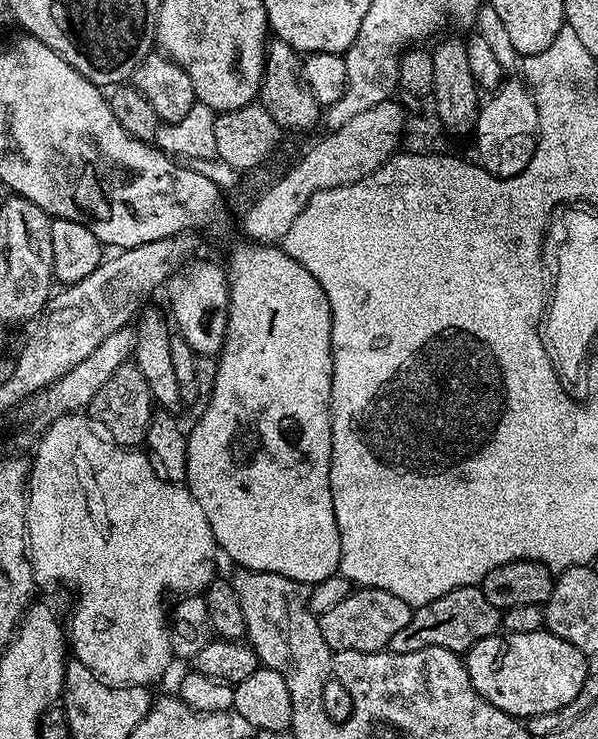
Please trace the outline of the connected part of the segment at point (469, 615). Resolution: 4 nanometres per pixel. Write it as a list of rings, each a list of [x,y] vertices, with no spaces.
[[[479,586],[459,588],[450,590],[450,594],[442,594],[442,598],[434,598],[434,602],[415,609],[410,622],[406,622],[406,626],[402,626],[398,634],[394,634],[390,648],[393,652],[413,652],[438,646],[457,654],[464,654],[482,638],[497,635],[501,628],[501,609],[494,607],[487,600],[486,594]]]

